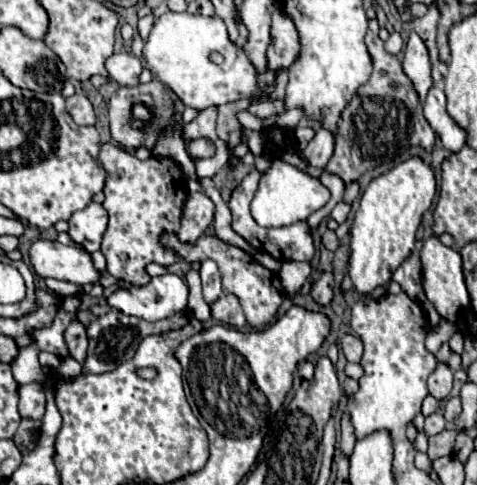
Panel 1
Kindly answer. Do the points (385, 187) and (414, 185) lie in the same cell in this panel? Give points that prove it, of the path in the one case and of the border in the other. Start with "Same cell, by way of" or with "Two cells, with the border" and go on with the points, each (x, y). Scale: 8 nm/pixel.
Same cell, by way of (400, 189)

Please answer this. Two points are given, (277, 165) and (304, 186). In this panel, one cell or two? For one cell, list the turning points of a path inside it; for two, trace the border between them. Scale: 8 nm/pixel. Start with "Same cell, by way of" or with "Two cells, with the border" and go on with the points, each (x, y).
Same cell, by way of (291, 176)

